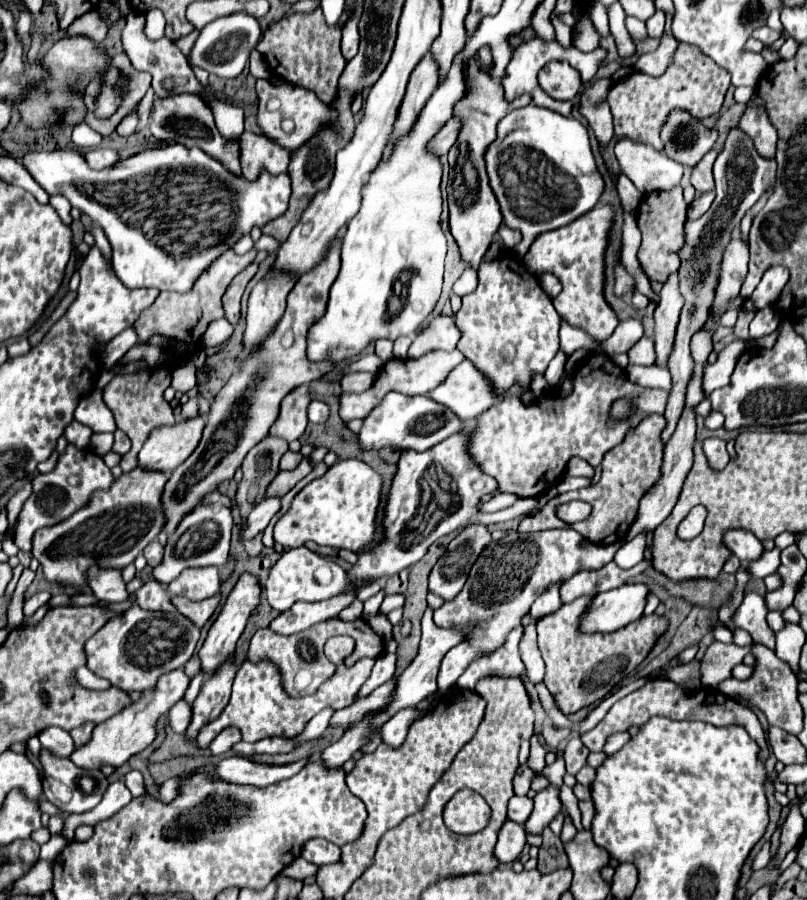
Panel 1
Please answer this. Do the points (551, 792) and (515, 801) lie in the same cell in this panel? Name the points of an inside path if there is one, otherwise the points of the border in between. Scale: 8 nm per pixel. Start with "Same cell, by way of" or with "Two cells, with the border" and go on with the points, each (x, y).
Two cells, with the border (523, 825), (524, 822), (526, 822), (526, 820), (528, 820), (528, 818), (531, 816), (531, 811), (534, 807), (534, 799)

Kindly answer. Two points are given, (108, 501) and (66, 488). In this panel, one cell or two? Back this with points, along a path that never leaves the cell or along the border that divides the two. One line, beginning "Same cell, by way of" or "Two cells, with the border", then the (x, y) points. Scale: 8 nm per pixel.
Two cells, with the border (31, 551), (33, 537), (37, 531), (67, 520), (73, 513), (79, 512), (85, 505), (88, 505), (92, 496), (97, 491), (108, 491), (115, 479)

